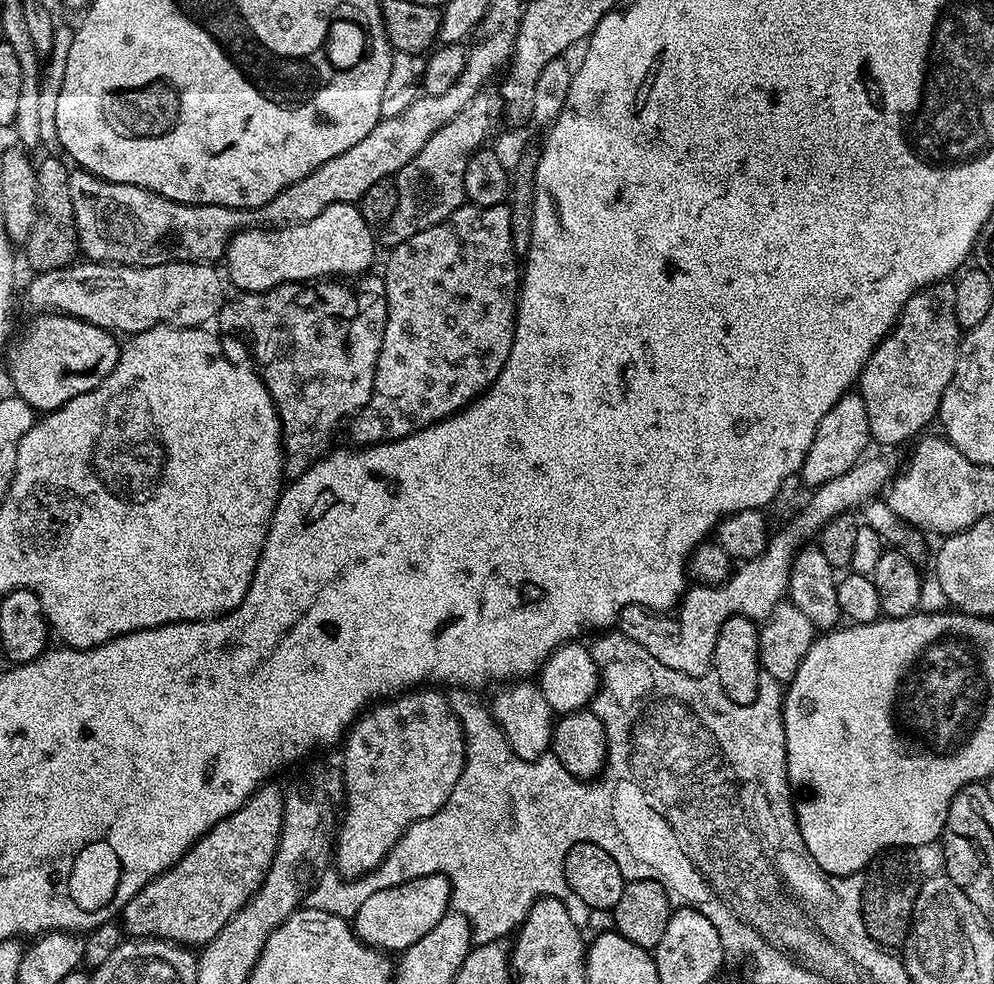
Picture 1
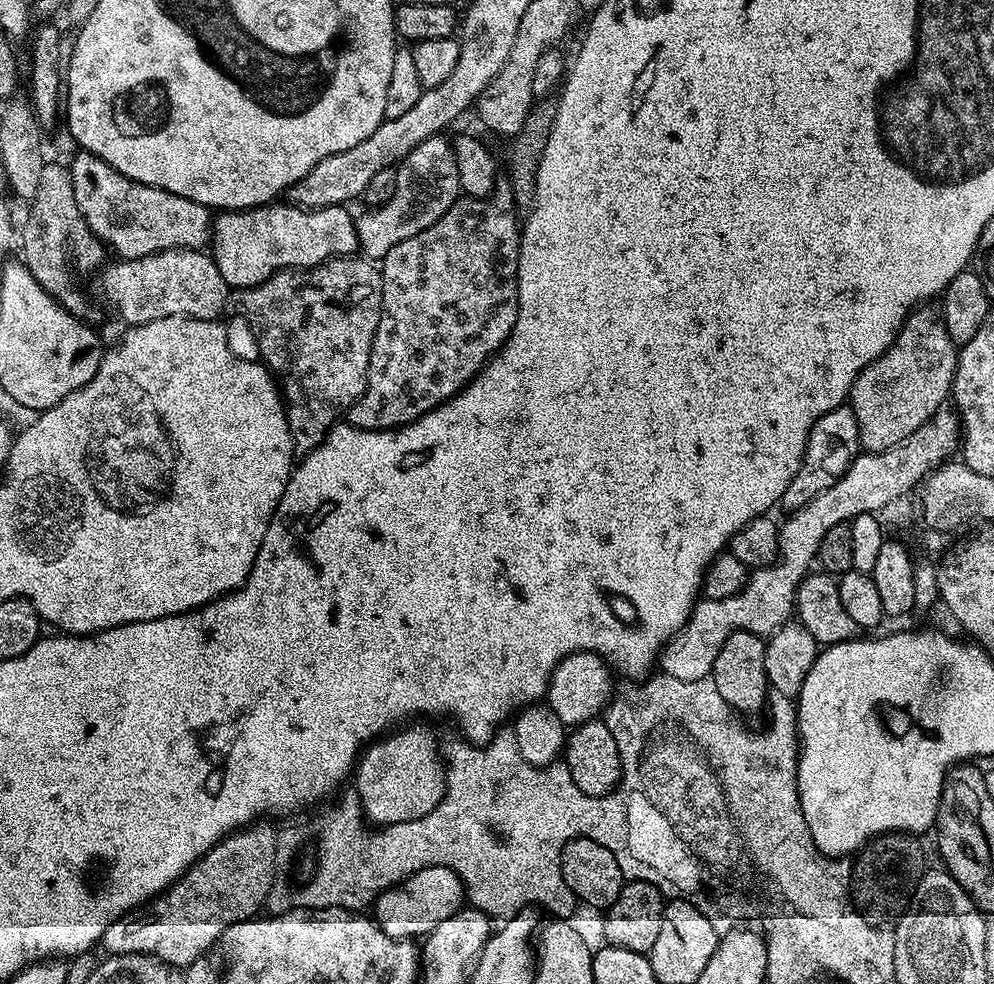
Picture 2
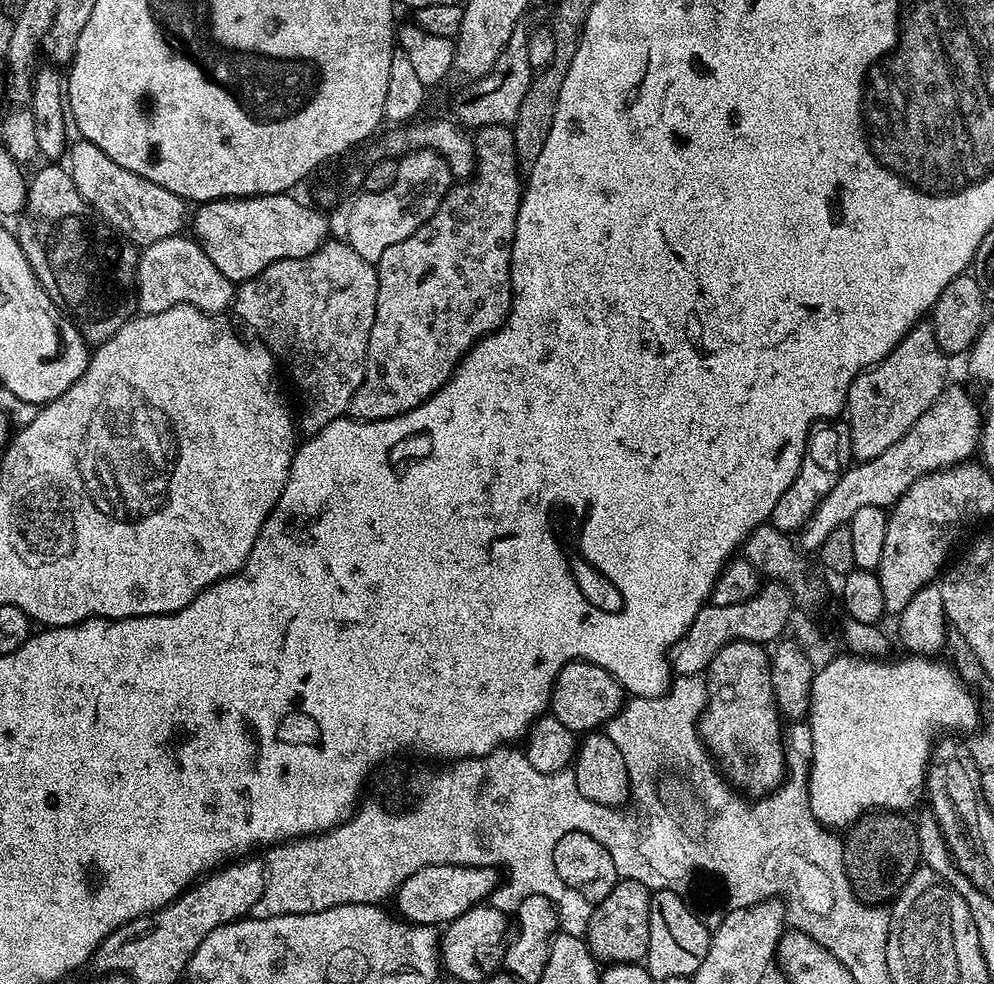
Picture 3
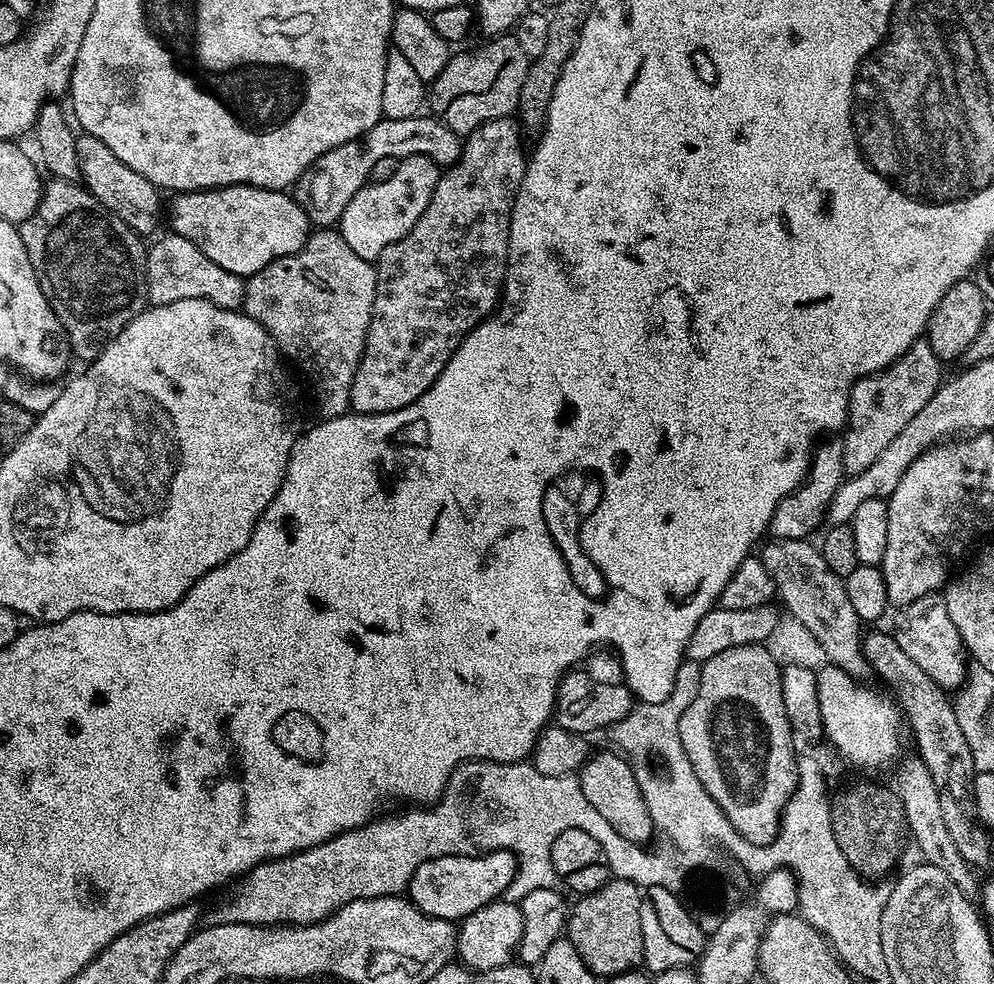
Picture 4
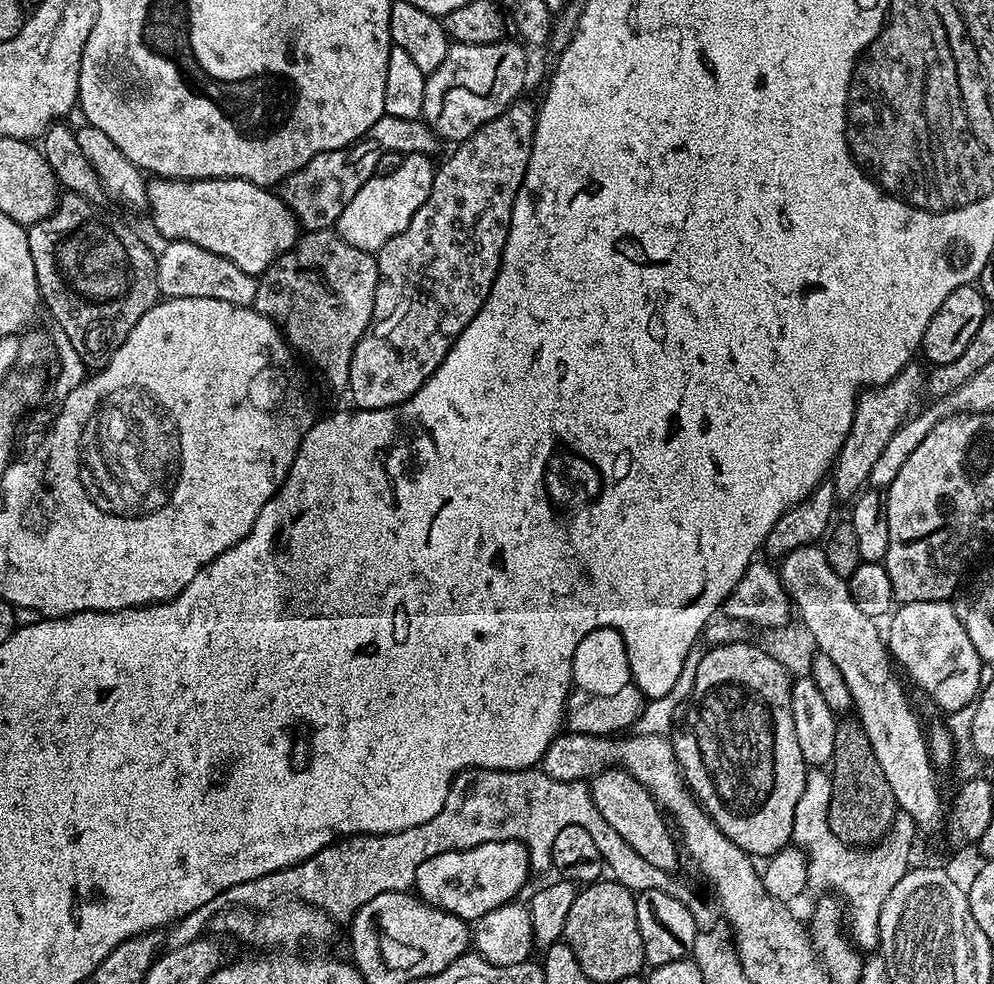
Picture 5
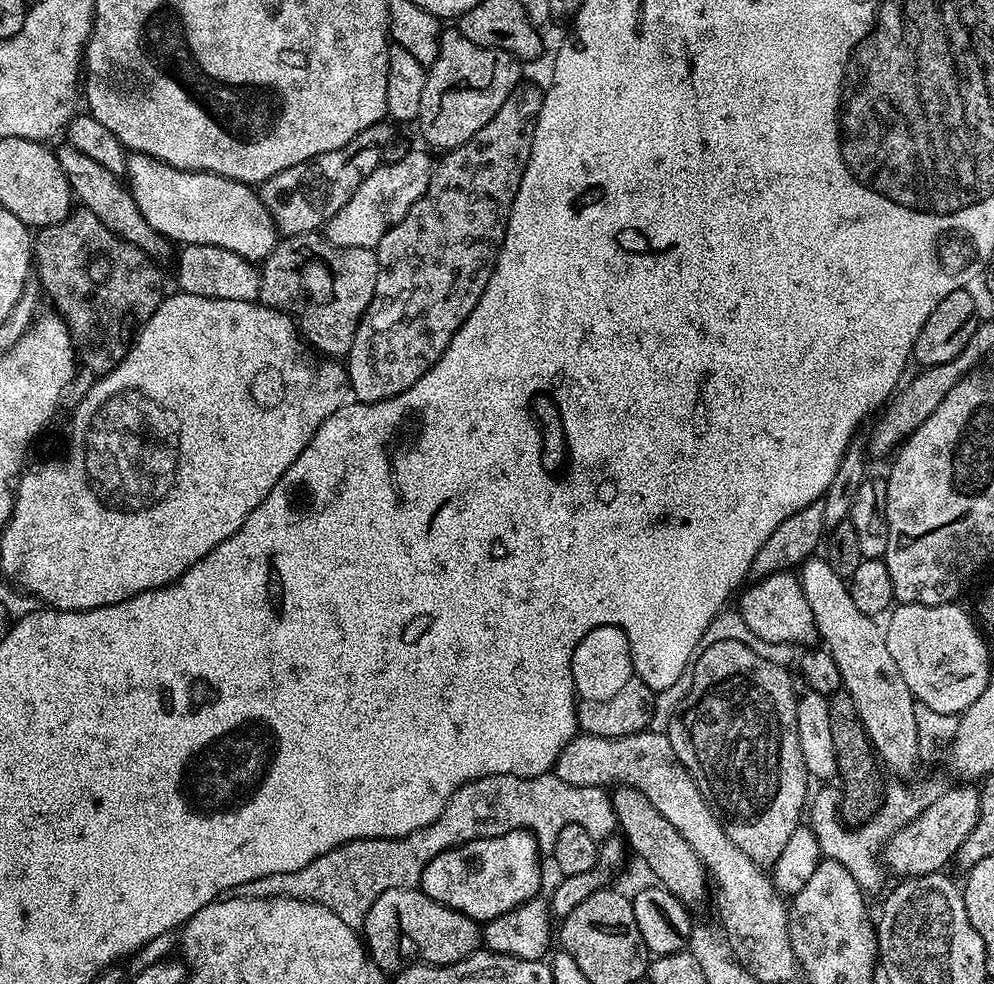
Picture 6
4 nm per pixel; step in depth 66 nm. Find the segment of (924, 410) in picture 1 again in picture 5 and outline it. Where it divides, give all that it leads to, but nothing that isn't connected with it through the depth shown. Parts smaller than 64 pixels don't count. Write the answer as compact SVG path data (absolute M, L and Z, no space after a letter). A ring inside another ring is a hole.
M919 363L908 364L890 382L880 384L877 388L863 389L860 397L856 399L850 434L846 434L846 442L842 442L842 450L837 454L836 462L830 469L830 483L836 491L837 501L850 502L860 495L868 484L870 470L874 470L874 462L878 462L878 454L886 450L886 442L894 438L894 434L917 407L916 399L922 396L926 379L925 365Z

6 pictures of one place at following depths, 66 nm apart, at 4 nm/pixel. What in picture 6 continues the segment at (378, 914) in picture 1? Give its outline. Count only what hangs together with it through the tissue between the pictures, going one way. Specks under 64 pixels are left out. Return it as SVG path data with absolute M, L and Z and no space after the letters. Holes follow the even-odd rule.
M511 828L501 836L447 848L424 867L418 887L434 902L458 910L474 921L497 920L539 893L540 859L536 837L525 828Z

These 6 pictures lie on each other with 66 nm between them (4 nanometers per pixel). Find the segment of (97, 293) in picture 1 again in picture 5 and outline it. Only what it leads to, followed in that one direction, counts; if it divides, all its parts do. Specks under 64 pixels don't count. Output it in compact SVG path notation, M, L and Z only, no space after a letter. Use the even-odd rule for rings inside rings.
M170 240L163 246L165 248L159 249L156 258L161 297L170 300L174 298L218 298L222 302L230 302L243 308L255 305L257 277L246 274L246 270L238 270L238 266L234 266L234 262L230 262L230 258L210 254L210 250L202 250L202 246L194 246L194 242L185 240Z

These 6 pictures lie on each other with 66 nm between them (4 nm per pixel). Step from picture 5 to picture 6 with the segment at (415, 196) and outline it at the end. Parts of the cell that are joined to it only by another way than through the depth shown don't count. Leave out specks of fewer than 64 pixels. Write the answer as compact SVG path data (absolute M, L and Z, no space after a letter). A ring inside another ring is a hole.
M409 150L402 162L381 163L379 168L373 170L360 183L358 190L354 190L350 202L346 202L346 206L342 206L342 210L338 210L338 214L334 214L334 218L330 218L324 225L322 232L329 242L339 248L375 249L382 234L386 234L386 230L402 222L410 206L414 206L414 202L418 202L418 198L426 194L426 186L430 186L434 160L427 156L427 151L424 152Z

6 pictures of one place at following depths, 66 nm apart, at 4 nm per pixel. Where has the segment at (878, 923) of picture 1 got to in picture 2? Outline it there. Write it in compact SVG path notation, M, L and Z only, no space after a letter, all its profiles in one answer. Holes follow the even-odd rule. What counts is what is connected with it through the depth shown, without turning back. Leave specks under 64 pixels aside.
M885 832L882 836L873 836L859 852L855 853L854 861L851 865L851 895L853 902L859 902L861 907L865 907L866 910L870 910L867 917L873 922L888 922L884 920L891 921L893 918L899 917L900 913L905 911L909 907L910 901L912 899L912 893L915 892L918 882L924 876L926 871L926 865L924 865L924 848L919 844L917 837L911 832Z

